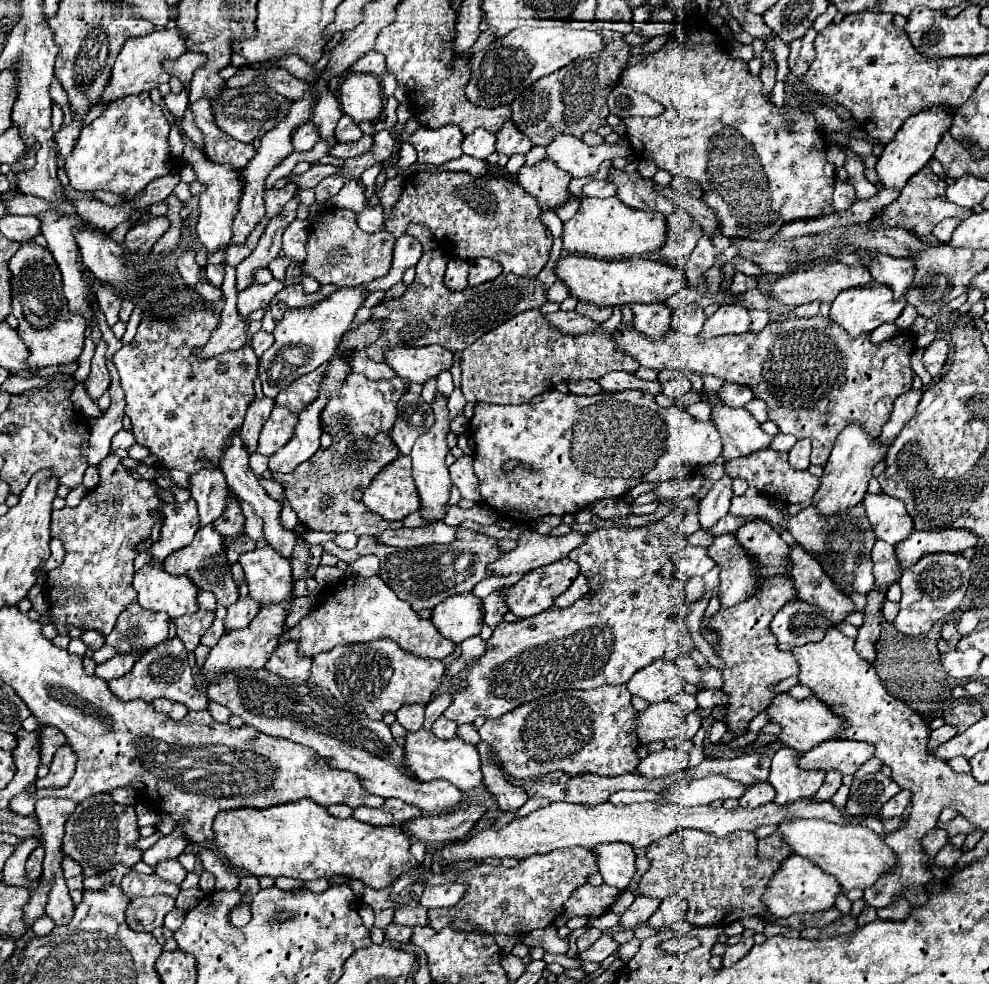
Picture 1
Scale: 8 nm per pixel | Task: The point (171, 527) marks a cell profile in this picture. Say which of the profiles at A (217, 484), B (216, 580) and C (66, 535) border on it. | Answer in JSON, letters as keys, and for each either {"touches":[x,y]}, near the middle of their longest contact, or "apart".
{"A":{"touches":[197,510]},"B":{"touches":[183,547]},"C":{"touches":[164,513]}}

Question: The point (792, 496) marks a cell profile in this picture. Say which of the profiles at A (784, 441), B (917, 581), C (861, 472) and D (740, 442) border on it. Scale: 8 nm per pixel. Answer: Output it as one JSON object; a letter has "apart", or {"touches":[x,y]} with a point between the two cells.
{"A":{"touches":[778,450]},"B":"apart","C":{"touches":[815,492]},"D":{"touches":[747,455]}}

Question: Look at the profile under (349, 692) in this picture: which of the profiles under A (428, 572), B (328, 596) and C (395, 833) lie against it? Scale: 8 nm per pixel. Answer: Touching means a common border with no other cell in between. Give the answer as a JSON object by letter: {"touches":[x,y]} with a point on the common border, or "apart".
{"A":"apart","B":{"touches":[376,640]},"C":"apart"}

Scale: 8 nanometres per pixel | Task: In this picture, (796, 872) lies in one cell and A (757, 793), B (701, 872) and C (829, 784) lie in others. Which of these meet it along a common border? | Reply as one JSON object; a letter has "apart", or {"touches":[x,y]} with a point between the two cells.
{"A":"apart","B":{"touches":[765,889]},"C":"apart"}

